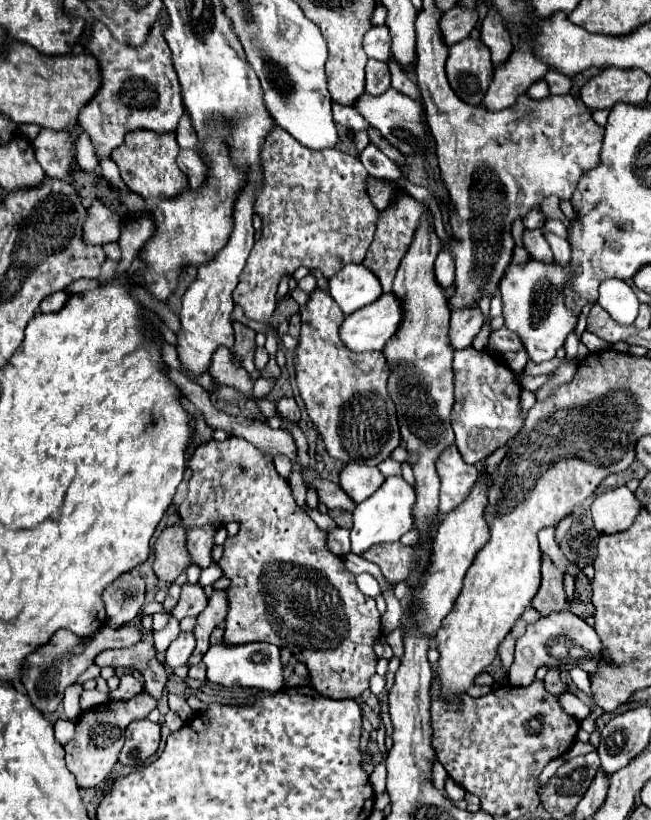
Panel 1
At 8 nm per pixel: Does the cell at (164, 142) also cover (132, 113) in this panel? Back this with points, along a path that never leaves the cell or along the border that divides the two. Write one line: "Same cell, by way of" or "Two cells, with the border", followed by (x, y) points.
Two cells, with the border (111, 158), (112, 151), (123, 143), (126, 133), (130, 133), (130, 131), (147, 129), (156, 133), (175, 132)

